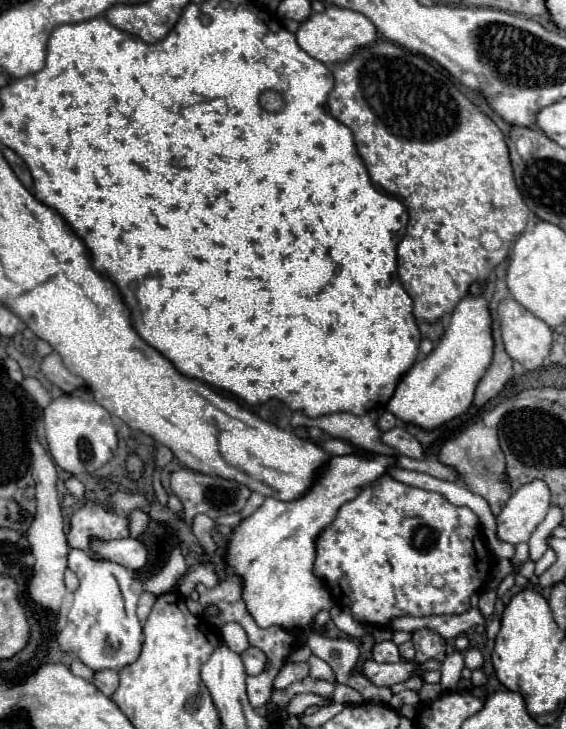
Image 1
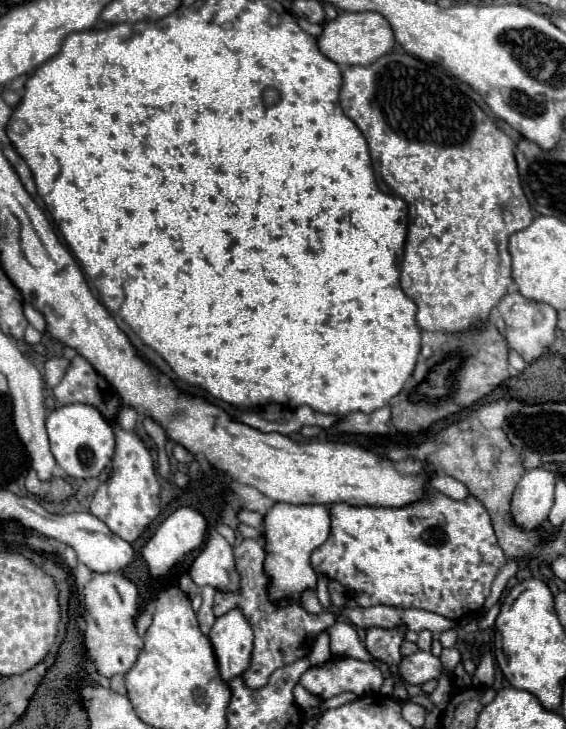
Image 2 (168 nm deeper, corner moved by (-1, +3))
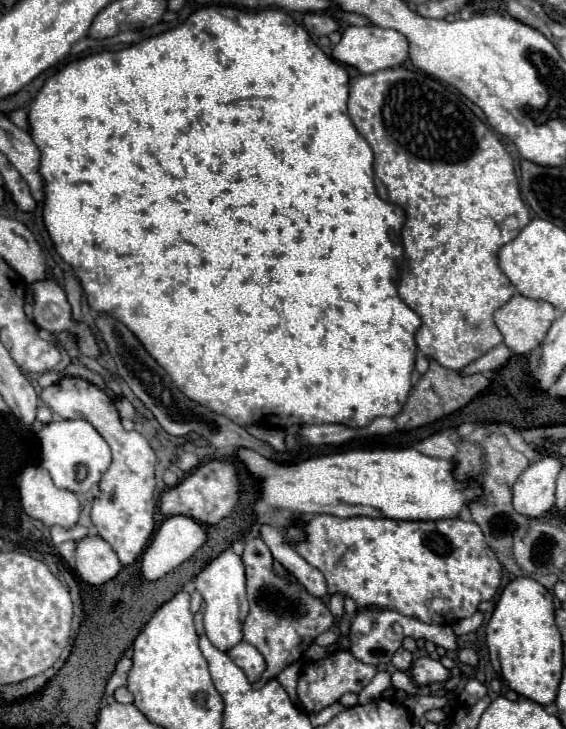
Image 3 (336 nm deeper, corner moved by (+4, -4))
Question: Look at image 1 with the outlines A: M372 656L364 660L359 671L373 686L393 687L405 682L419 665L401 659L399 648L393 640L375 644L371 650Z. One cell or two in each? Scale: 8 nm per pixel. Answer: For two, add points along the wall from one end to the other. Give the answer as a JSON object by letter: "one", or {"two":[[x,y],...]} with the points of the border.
{"A":{"two":[[371,658],[381,662],[401,660]]}}

